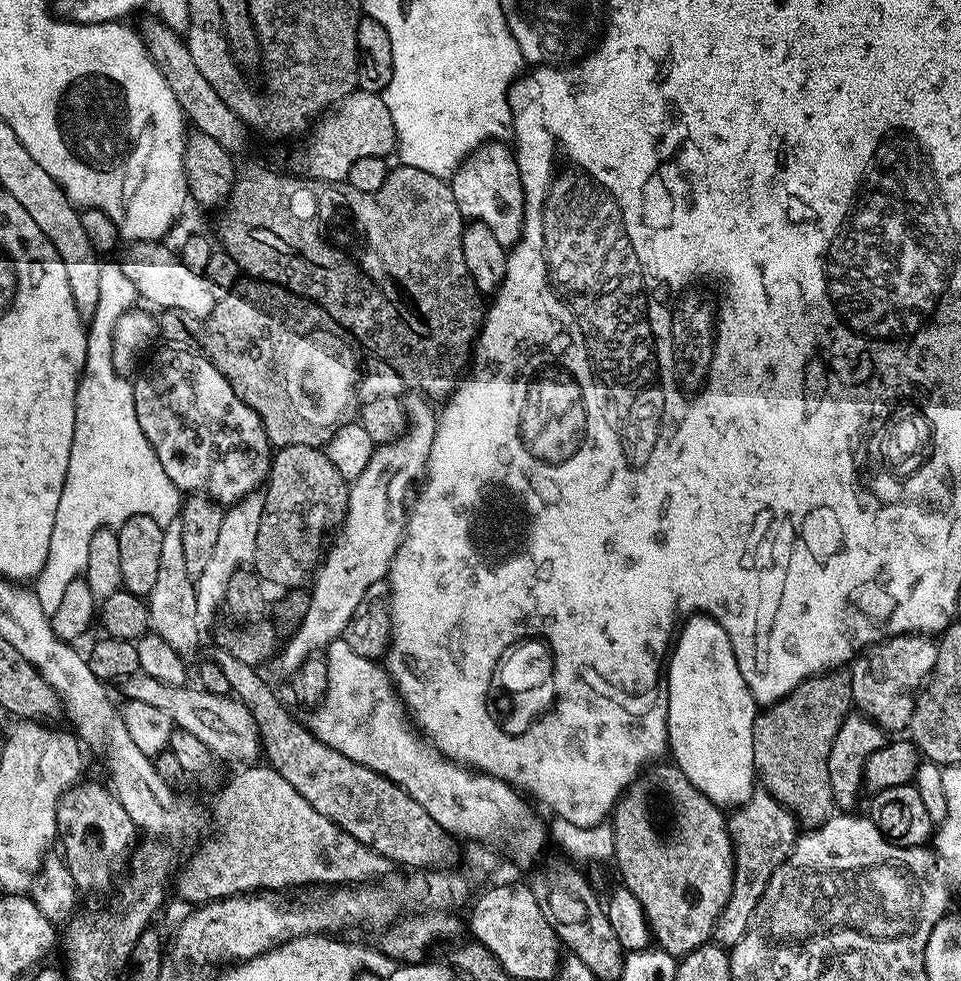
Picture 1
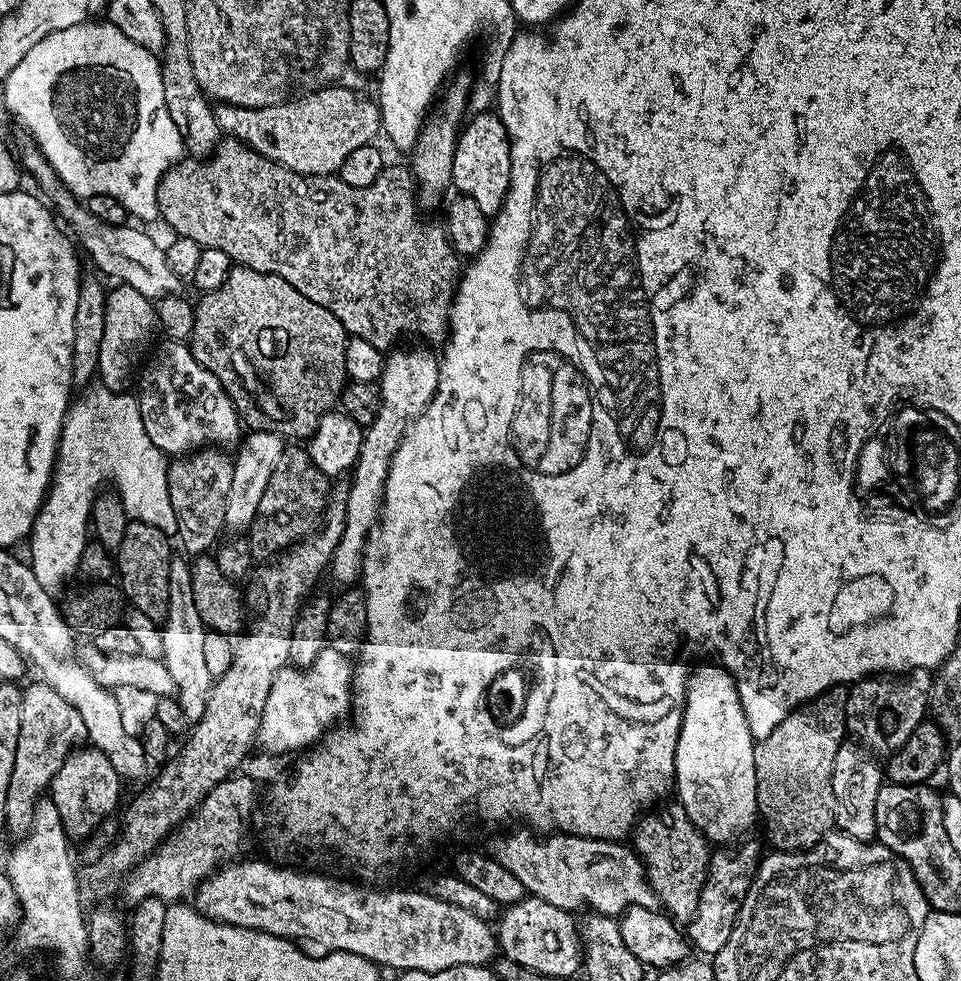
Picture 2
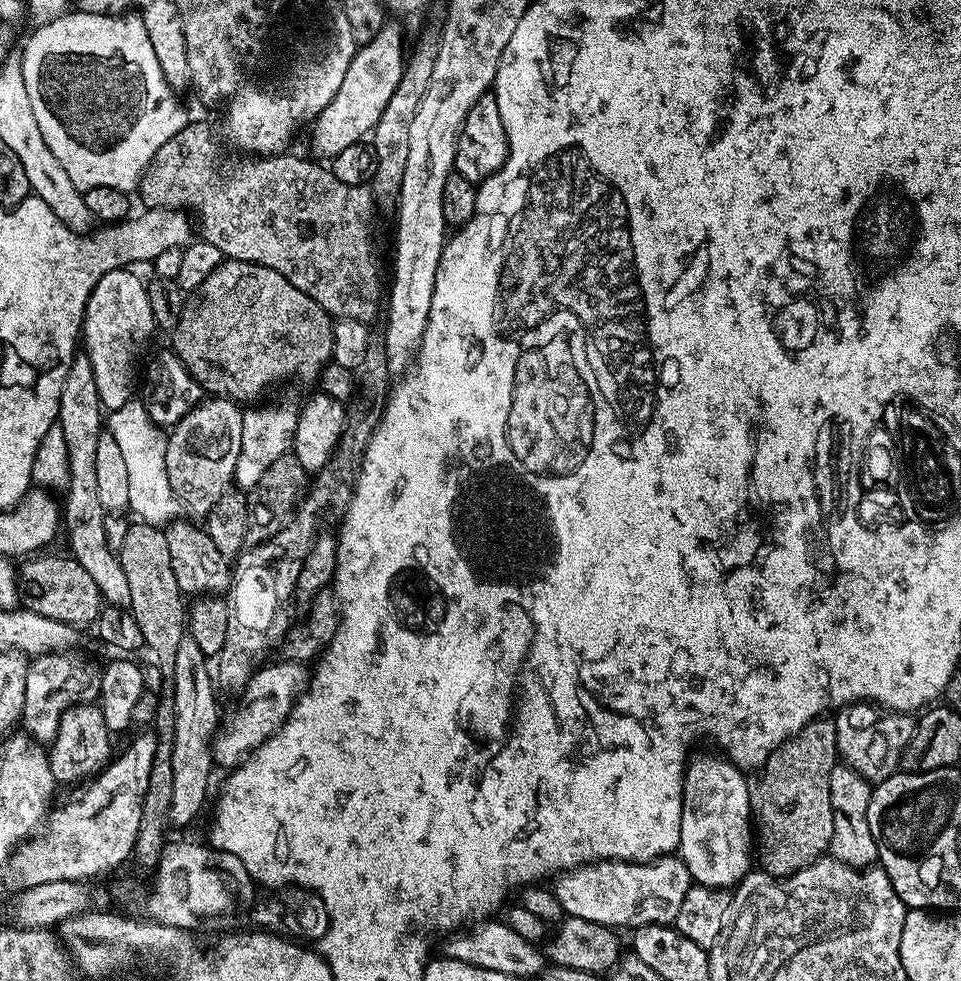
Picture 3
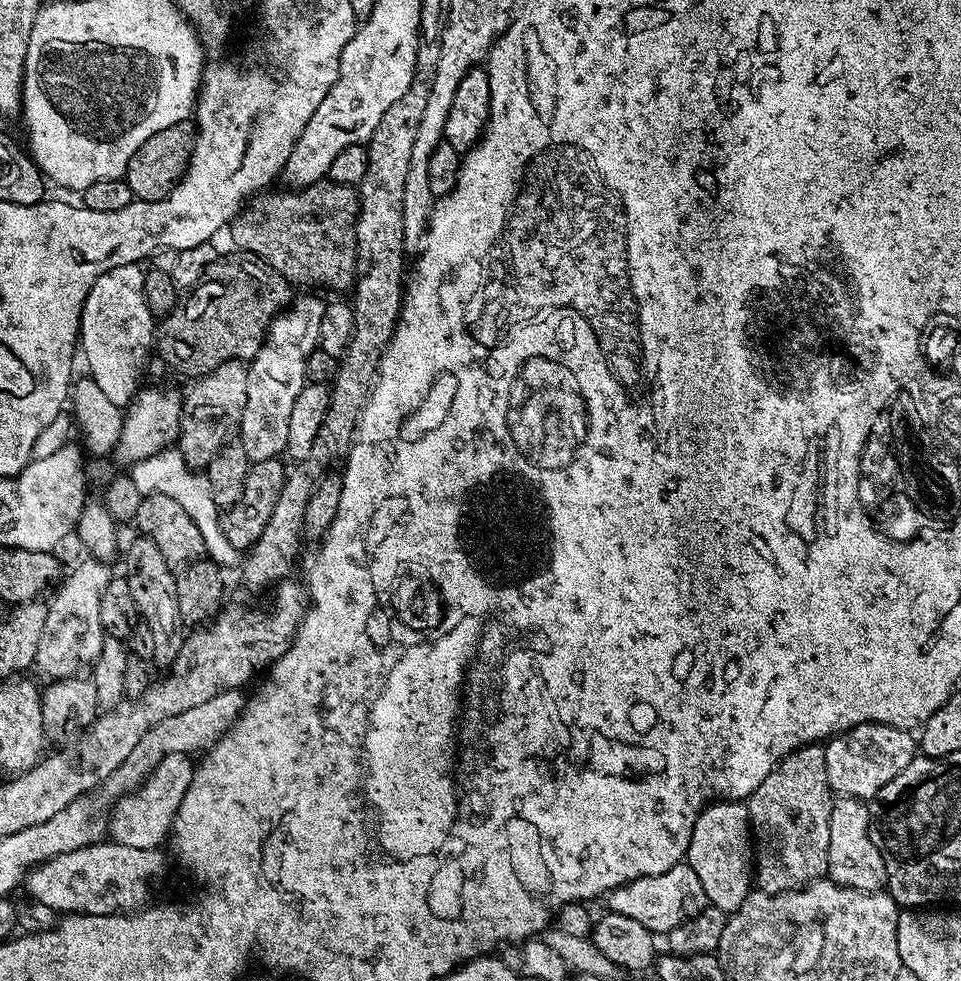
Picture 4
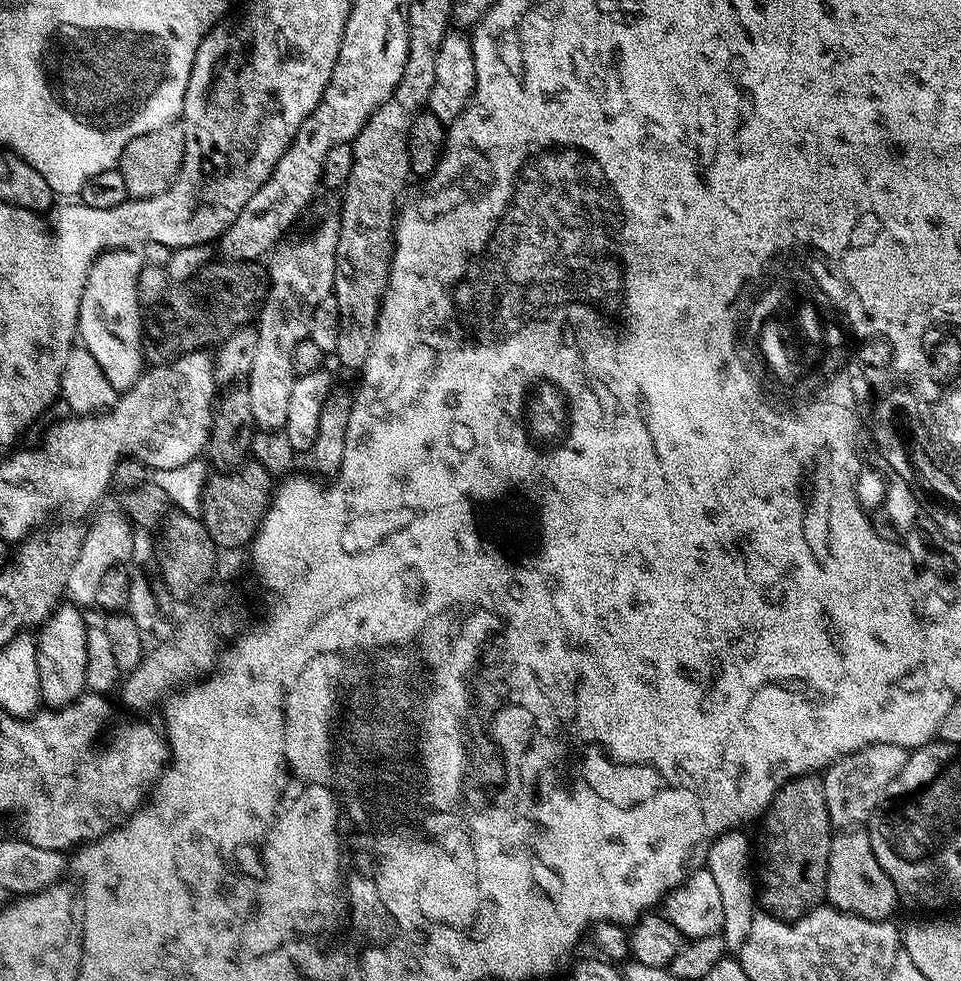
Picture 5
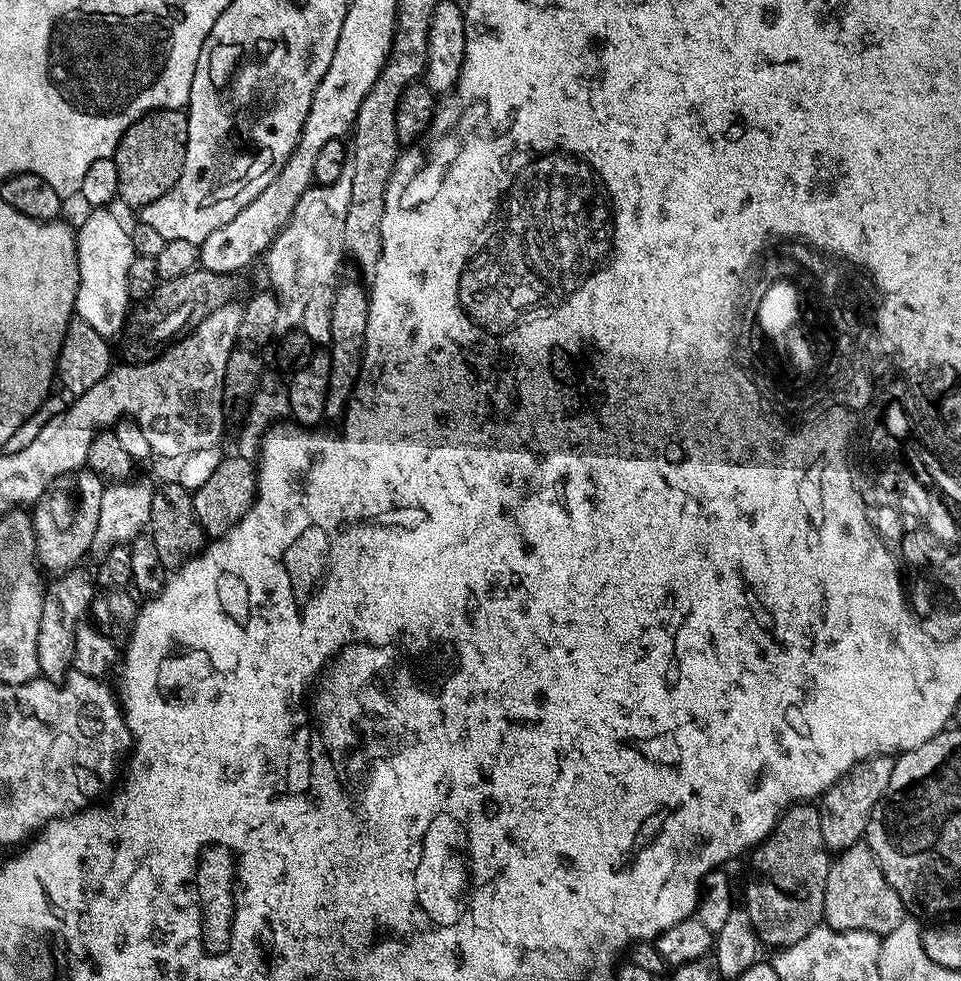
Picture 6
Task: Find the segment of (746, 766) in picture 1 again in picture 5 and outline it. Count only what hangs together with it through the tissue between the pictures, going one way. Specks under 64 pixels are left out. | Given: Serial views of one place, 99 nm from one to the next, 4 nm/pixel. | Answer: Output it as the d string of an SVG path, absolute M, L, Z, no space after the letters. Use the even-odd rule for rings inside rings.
M740 830L724 832L707 845L708 860L706 866L710 874L714 874L714 882L718 885L718 891L722 901L722 918L724 926L722 935L724 937L724 947L728 950L739 950L746 942L747 935L750 934L750 922L758 915L758 888L754 883L754 852L750 847L750 840L744 837L745 833Z

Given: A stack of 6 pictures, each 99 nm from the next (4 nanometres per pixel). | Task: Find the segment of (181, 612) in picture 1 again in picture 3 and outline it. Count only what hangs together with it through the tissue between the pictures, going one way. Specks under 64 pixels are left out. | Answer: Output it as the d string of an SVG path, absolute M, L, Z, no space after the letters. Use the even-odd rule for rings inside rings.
M185 638L178 646L178 654L174 654L174 710L177 711L176 740L173 743L174 796L169 808L169 823L175 826L188 825L200 812L208 792L214 761L211 751L211 739L217 731L220 717L216 706L216 684L210 671L209 657L198 648L196 641Z

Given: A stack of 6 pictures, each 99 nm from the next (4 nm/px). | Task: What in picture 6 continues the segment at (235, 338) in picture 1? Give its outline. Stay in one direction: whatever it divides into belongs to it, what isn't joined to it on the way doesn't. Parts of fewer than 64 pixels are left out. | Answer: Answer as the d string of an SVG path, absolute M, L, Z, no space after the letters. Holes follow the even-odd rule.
M198 267L192 272L182 274L182 278L161 280L154 294L139 301L128 313L128 323L124 325L122 333L124 356L128 359L125 361L149 364L193 322L199 322L214 310L233 303L240 292L240 279L236 274L214 274Z

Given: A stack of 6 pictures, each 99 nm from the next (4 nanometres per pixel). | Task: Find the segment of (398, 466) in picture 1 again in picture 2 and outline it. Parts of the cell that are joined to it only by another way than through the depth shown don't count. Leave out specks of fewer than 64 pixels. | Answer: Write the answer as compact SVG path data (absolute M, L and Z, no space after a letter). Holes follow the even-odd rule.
M431 347L400 348L389 351L384 357L384 372L381 374L378 387L380 389L380 409L372 424L364 428L362 450L356 459L356 466L350 473L350 498L346 504L346 530L342 534L342 542L338 542L338 550L334 550L330 561L330 576L342 586L352 586L360 580L360 570L364 567L364 547L368 545L368 537L372 535L382 511L384 503L384 483L390 470L392 456L396 452L408 427L413 420L430 406L440 381L440 360L431 352Z

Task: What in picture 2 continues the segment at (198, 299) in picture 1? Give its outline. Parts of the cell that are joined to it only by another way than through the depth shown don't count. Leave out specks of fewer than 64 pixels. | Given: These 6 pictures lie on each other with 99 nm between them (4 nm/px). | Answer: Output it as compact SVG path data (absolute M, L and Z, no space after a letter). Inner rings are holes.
M25 142L20 152L18 148L18 158L27 175L29 172L36 179L37 186L41 188L39 191L54 205L59 219L70 229L75 243L82 250L84 247L85 252L96 263L97 273L105 277L113 276L113 281L129 284L134 290L138 290L138 294L149 298L167 296L179 289L176 287L181 286L182 280L171 270L165 249L156 245L154 237L147 236L140 228L128 228L127 223L107 224L94 218L87 206L73 196L72 191L60 181L58 174L50 166L48 159L40 153L40 147L36 144Z

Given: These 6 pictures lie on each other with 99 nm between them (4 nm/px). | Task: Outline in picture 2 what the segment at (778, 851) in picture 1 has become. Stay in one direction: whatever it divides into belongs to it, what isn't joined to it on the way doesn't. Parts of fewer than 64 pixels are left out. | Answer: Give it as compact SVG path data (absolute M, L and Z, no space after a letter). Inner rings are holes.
M745 839L739 846L711 853L708 862L708 878L705 880L704 889L698 898L696 917L687 921L686 924L686 935L691 947L695 951L697 948L700 951L697 953L703 954L705 957L715 957L716 952L722 950L722 946L726 946L726 941L730 938L730 930L734 930L738 910L750 890L752 880L756 876L756 869L760 866L762 859L760 844L756 840L747 840Z

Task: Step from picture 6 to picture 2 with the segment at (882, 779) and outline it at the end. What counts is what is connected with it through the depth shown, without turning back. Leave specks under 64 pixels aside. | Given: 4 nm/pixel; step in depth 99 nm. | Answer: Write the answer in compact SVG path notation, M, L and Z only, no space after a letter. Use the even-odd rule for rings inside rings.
M914 668L903 674L877 674L857 680L848 688L846 698L846 726L851 739L880 758L898 751L929 715L928 694L932 691L933 679L929 669Z

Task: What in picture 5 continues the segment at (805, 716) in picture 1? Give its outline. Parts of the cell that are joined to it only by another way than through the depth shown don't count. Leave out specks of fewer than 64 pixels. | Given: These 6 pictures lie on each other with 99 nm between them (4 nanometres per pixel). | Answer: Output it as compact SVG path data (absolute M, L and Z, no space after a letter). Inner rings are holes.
M819 775L795 776L772 796L772 801L759 817L760 833L754 836L754 864L758 869L758 904L767 915L789 922L805 916L825 899L827 859L830 858L834 829L826 814L824 781Z

